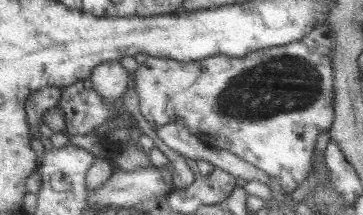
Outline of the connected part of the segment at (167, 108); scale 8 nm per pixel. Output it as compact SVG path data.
M326 23L320 25L315 31L308 35L306 39L300 42L284 45L280 47L271 47L268 50L253 52L245 57L231 57L230 55L218 55L200 62L180 62L176 59L160 58L150 56L145 65L141 65L136 72L136 91L141 97L141 112L147 121L158 132L160 128L168 123L172 123L175 119L186 119L186 123L190 125L190 129L194 131L198 137L204 142L214 147L224 148L240 155L245 161L255 164L266 171L272 178L276 178L281 182L285 193L296 191L298 187L302 187L316 169L315 152L318 148L319 138L324 132L332 129L337 118L337 102L336 102L336 71L335 71L335 29Z

